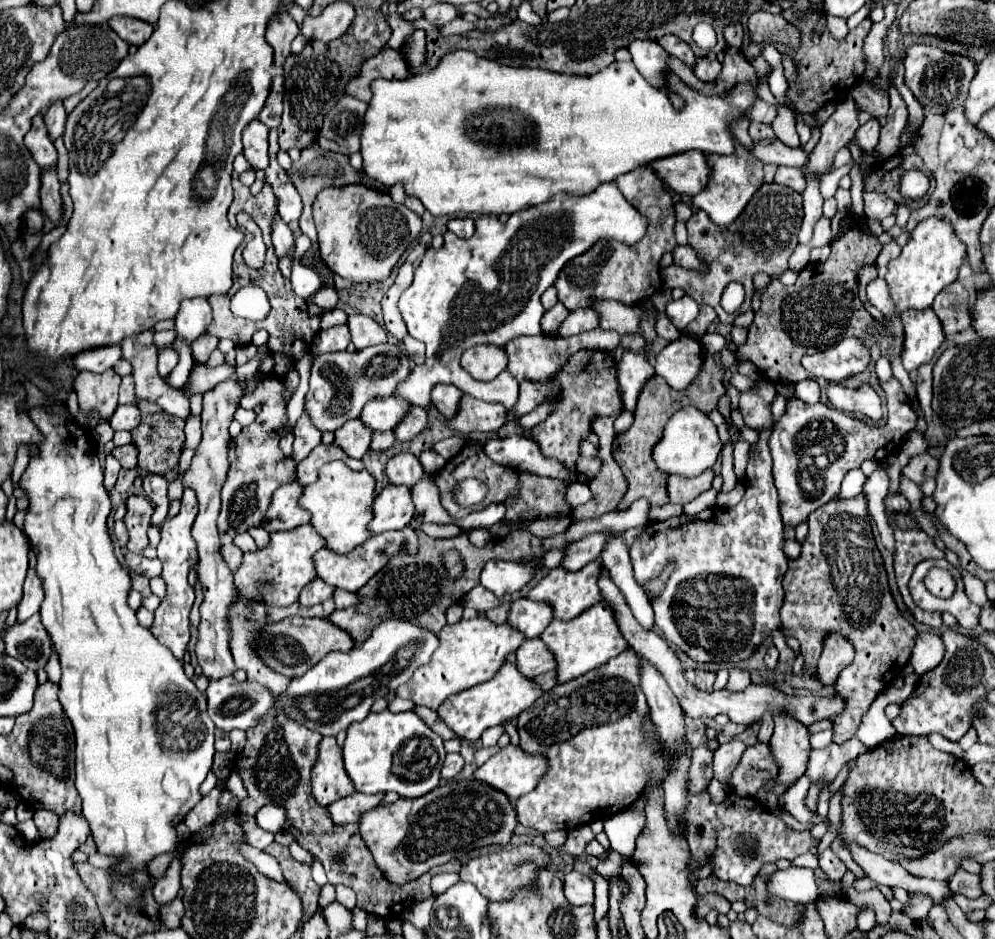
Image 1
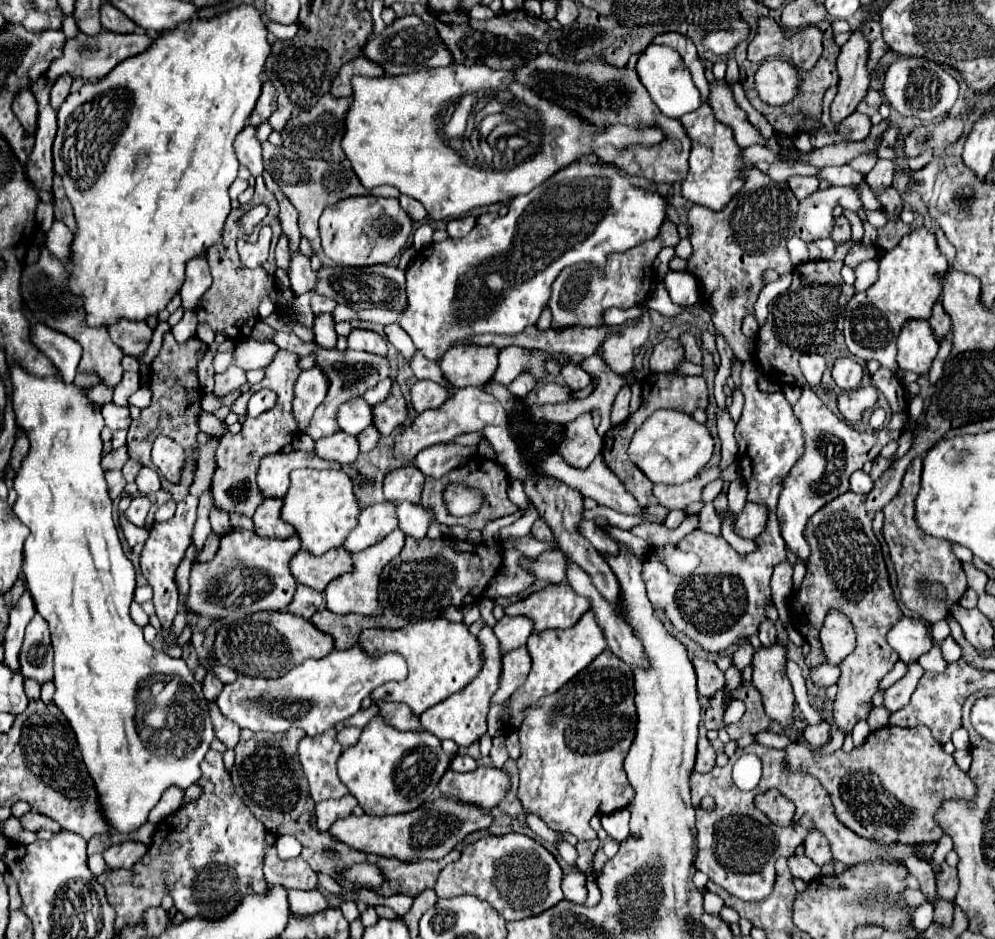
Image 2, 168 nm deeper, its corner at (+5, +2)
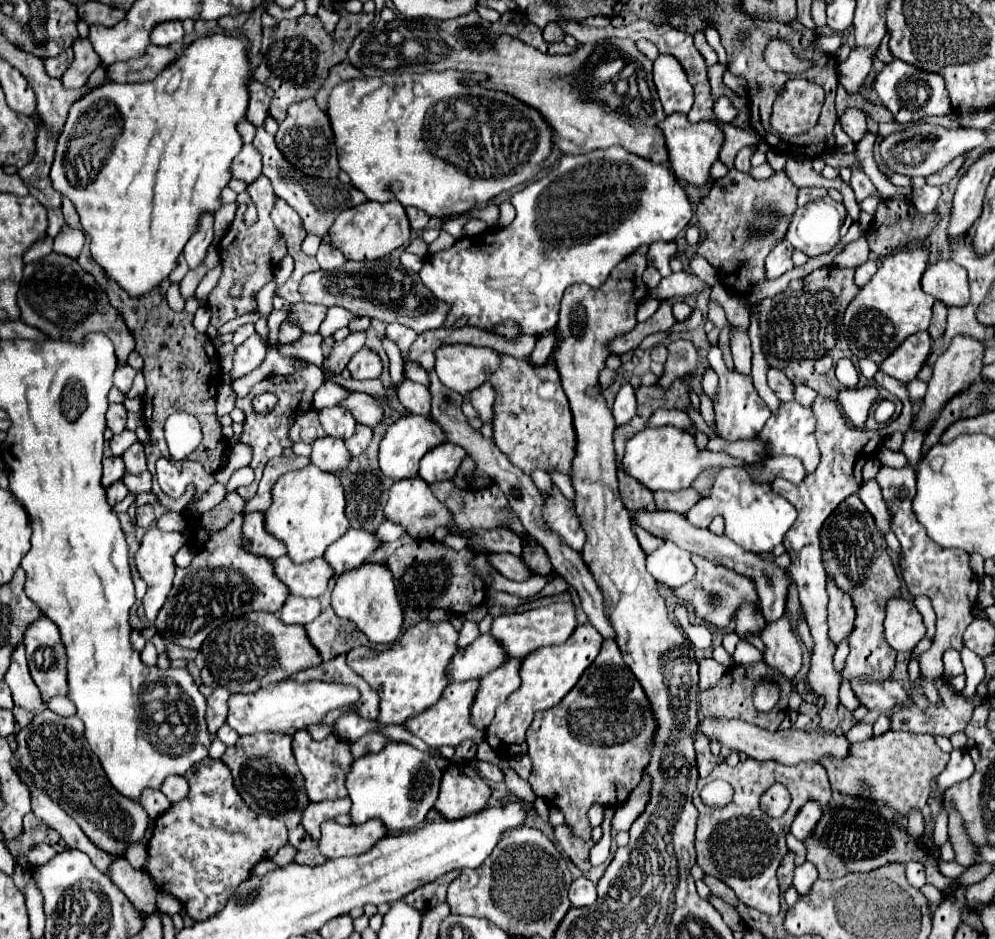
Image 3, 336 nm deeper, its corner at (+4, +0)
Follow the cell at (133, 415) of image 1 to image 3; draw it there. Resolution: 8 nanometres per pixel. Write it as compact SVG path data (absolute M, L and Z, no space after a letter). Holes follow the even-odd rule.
M110 404L108 412L106 412L106 426L114 432L120 434L126 424L124 424L124 416L126 416L126 408L122 404Z

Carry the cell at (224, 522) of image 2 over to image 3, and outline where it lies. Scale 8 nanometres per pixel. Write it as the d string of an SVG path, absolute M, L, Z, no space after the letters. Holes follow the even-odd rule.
M249 466L241 467L233 473L230 480L228 481L226 486L227 494L230 493L233 489L237 489L241 486L248 486L253 481L253 470Z

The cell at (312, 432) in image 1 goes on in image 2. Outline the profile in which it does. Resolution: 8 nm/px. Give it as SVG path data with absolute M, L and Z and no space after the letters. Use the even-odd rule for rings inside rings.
M317 368L301 372L295 384L295 398L293 398L293 418L297 422L299 432L303 434L311 422L315 408L323 402L327 394L327 378Z

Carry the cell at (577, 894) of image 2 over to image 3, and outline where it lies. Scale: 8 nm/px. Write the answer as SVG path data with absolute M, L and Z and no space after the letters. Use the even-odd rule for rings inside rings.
M584 876L576 878L570 886L570 894L568 894L570 902L574 908L584 908L584 906L592 906L596 902L596 884Z

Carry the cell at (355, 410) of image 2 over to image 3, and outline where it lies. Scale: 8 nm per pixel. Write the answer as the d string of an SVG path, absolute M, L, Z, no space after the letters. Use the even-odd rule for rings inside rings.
M334 406L334 408L324 408L318 412L320 424L324 432L332 438L342 438L348 440L356 428L356 422L352 420L350 412L344 412L344 408Z

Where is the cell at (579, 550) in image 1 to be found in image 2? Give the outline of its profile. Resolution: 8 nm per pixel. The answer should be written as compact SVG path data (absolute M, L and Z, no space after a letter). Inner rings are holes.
M551 550L547 554L541 554L539 558L525 558L523 560L523 566L527 566L539 580L551 584L559 584L559 582L565 582L567 578L567 566L569 566L569 560L565 556L565 552L561 550Z

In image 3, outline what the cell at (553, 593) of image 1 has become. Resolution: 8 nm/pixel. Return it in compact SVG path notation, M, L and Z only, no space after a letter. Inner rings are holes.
M548 604L542 608L534 608L522 614L504 614L494 618L490 634L492 638L502 644L506 652L506 660L518 658L524 660L530 652L542 648L542 646L558 646L564 644L570 634L576 628L576 618L574 618L574 604Z

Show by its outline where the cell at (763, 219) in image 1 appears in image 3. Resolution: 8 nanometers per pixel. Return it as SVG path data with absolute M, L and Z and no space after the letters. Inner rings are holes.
M730 170L724 178L718 178L714 182L708 196L698 204L696 216L698 216L700 228L706 232L706 240L700 242L698 246L698 256L704 256L712 266L716 266L722 282L730 286L730 290L736 292L738 296L746 296L756 282L766 278L764 260L770 254L772 246L784 240L792 212L796 210L796 196L798 196L798 188L792 184L792 180L786 176L784 170L774 172L774 176L766 180L754 180L750 174Z

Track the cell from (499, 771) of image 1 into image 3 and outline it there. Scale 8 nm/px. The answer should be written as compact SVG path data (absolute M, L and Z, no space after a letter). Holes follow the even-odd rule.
M448 764L440 782L436 810L446 820L458 820L486 808L490 788L470 764Z

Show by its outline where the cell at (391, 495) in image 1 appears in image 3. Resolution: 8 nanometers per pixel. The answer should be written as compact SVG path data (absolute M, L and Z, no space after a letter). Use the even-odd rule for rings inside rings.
M348 530L328 552L324 552L324 560L332 568L334 576L350 572L358 568L368 556L376 552L376 536L364 530Z

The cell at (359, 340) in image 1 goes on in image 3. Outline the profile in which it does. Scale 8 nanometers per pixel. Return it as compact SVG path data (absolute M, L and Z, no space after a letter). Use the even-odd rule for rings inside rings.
M366 346L352 356L348 362L348 370L352 372L354 380L366 380L366 378L378 378L382 372L382 362L376 352L368 350Z

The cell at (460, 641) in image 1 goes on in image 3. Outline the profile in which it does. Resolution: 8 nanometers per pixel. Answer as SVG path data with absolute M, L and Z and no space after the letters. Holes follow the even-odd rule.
M424 620L408 628L404 636L384 652L376 652L372 648L352 648L348 652L348 666L380 696L380 714L376 718L380 726L402 724L408 716L420 714L436 704L448 686L448 680L444 680L444 668L458 650L456 634L458 632L450 622Z

